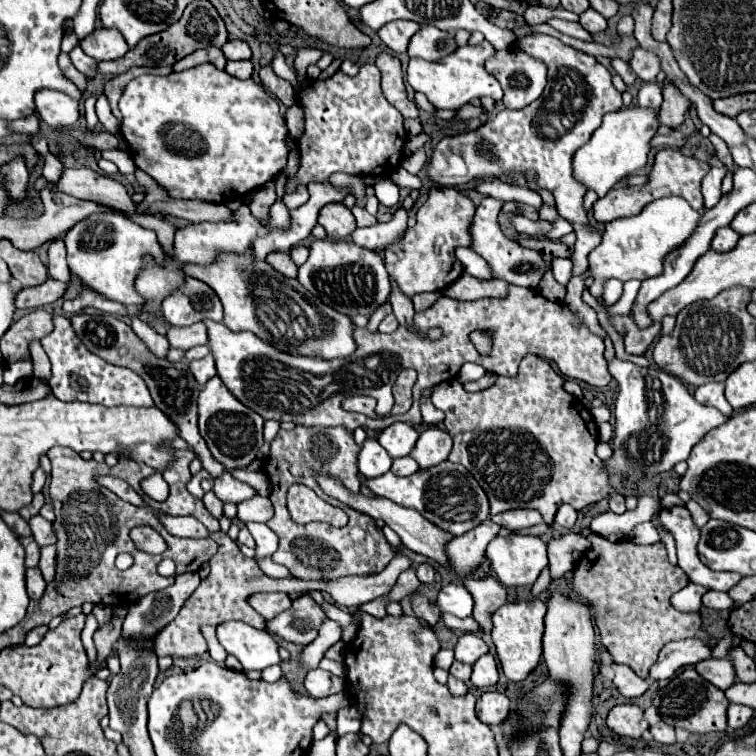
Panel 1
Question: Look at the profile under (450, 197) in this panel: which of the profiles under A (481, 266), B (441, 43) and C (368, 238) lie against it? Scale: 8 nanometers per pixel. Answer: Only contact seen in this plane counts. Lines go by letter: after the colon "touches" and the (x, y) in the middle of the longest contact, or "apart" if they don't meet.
A: touches (456, 256)
B: apart
C: touches (397, 239)

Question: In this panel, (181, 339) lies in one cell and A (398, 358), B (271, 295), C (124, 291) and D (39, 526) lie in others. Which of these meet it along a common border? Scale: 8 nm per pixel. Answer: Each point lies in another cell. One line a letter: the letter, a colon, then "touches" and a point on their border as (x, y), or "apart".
A: touches (207, 332)
B: apart
C: apart
D: apart

